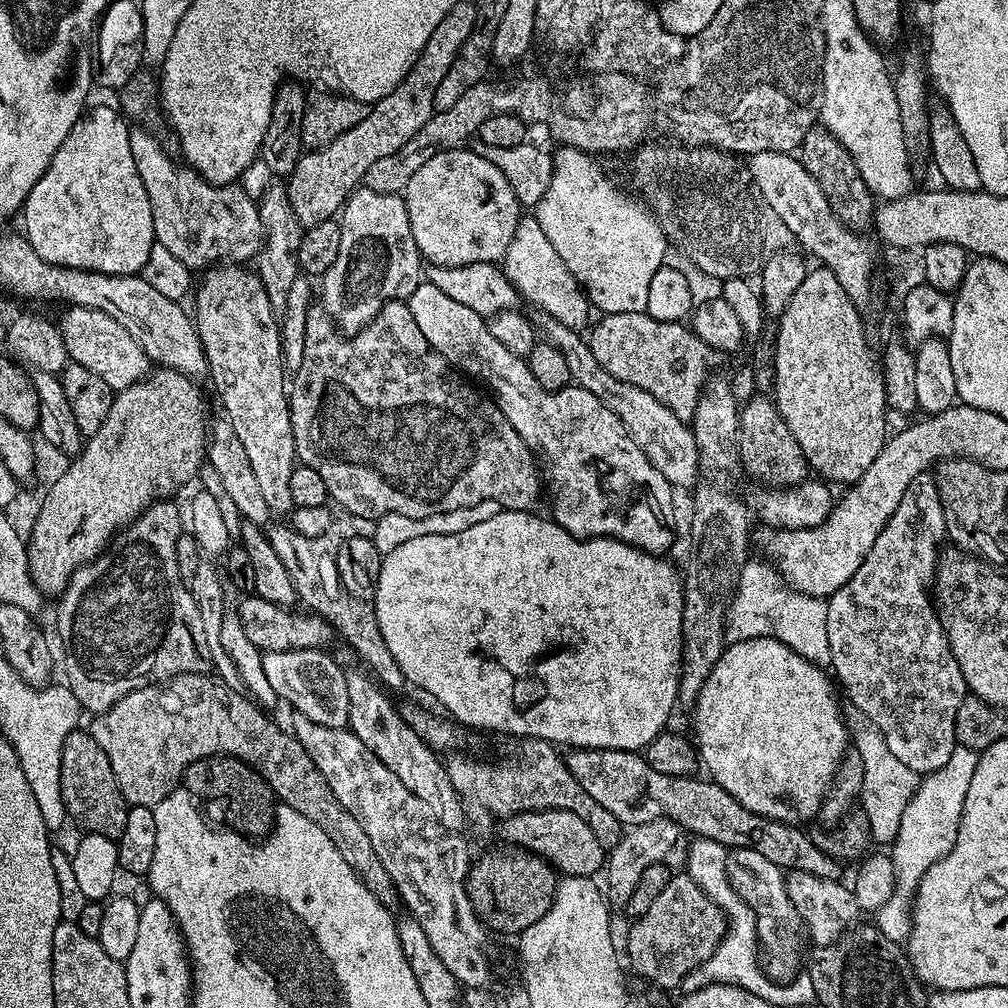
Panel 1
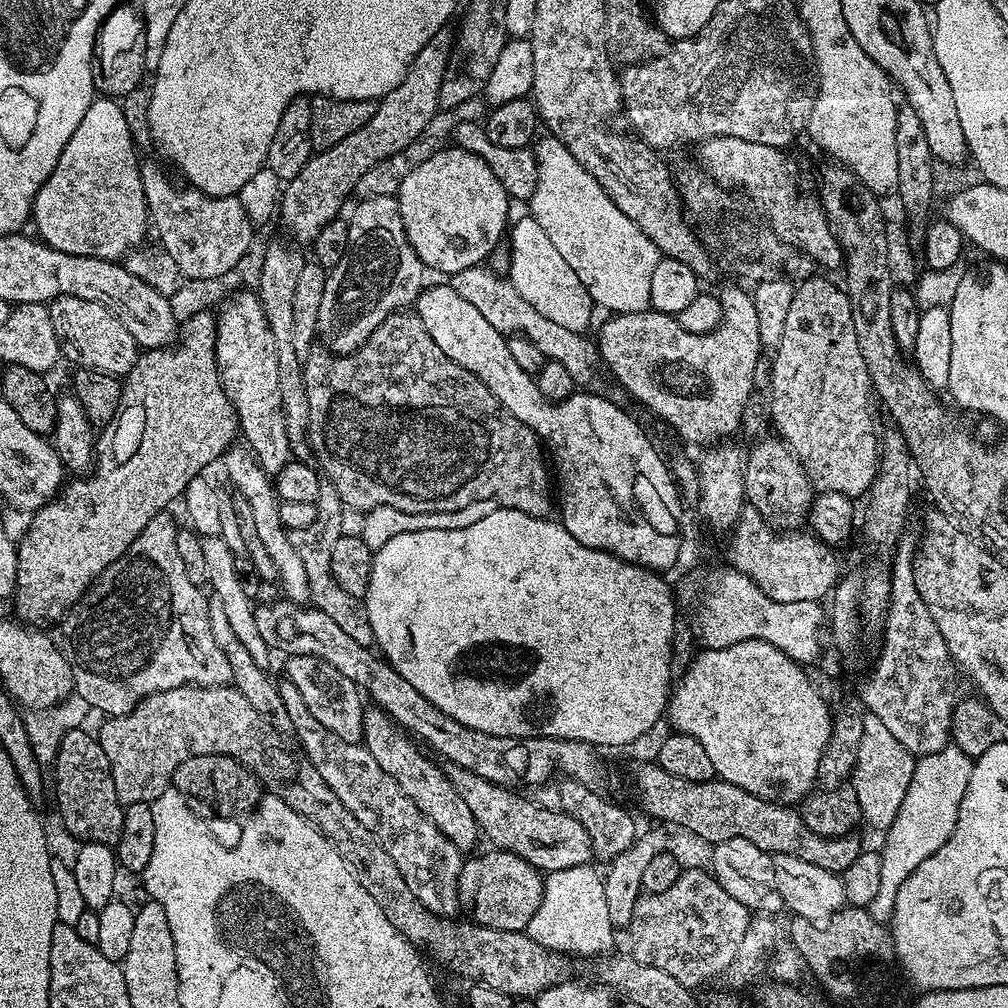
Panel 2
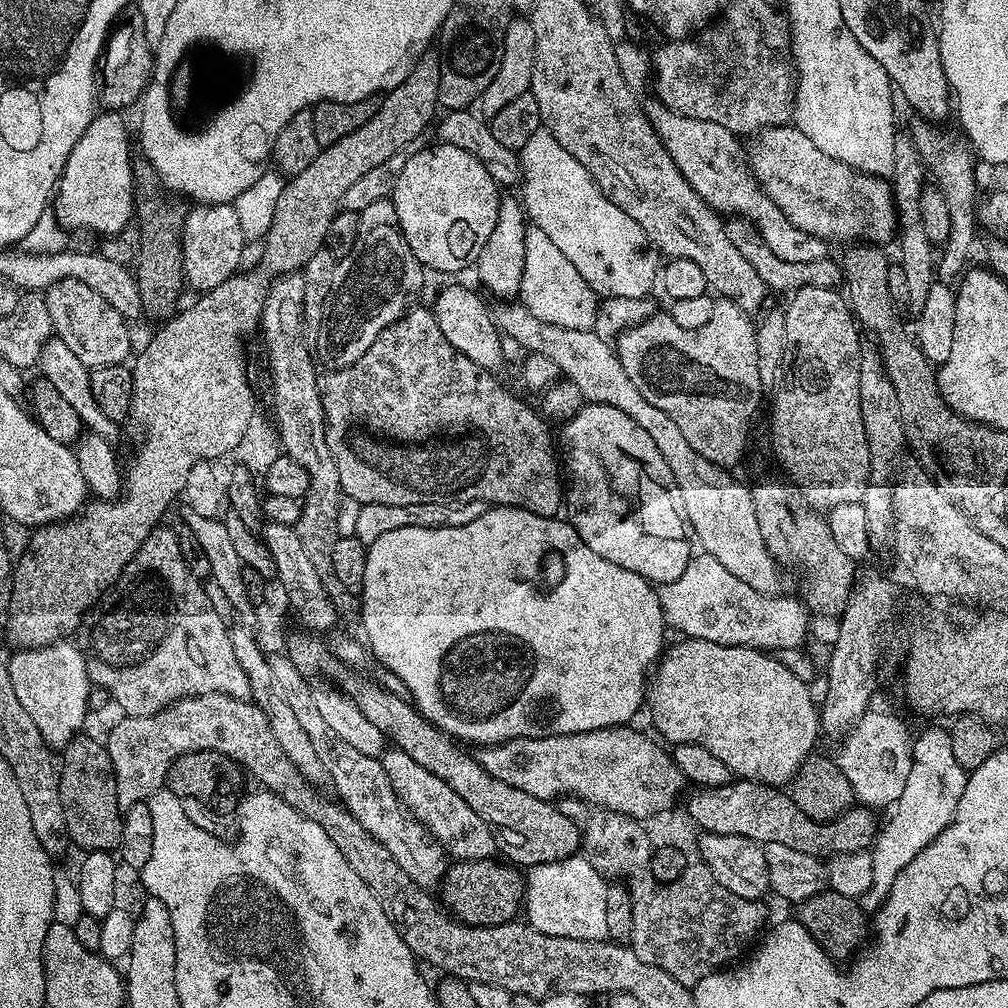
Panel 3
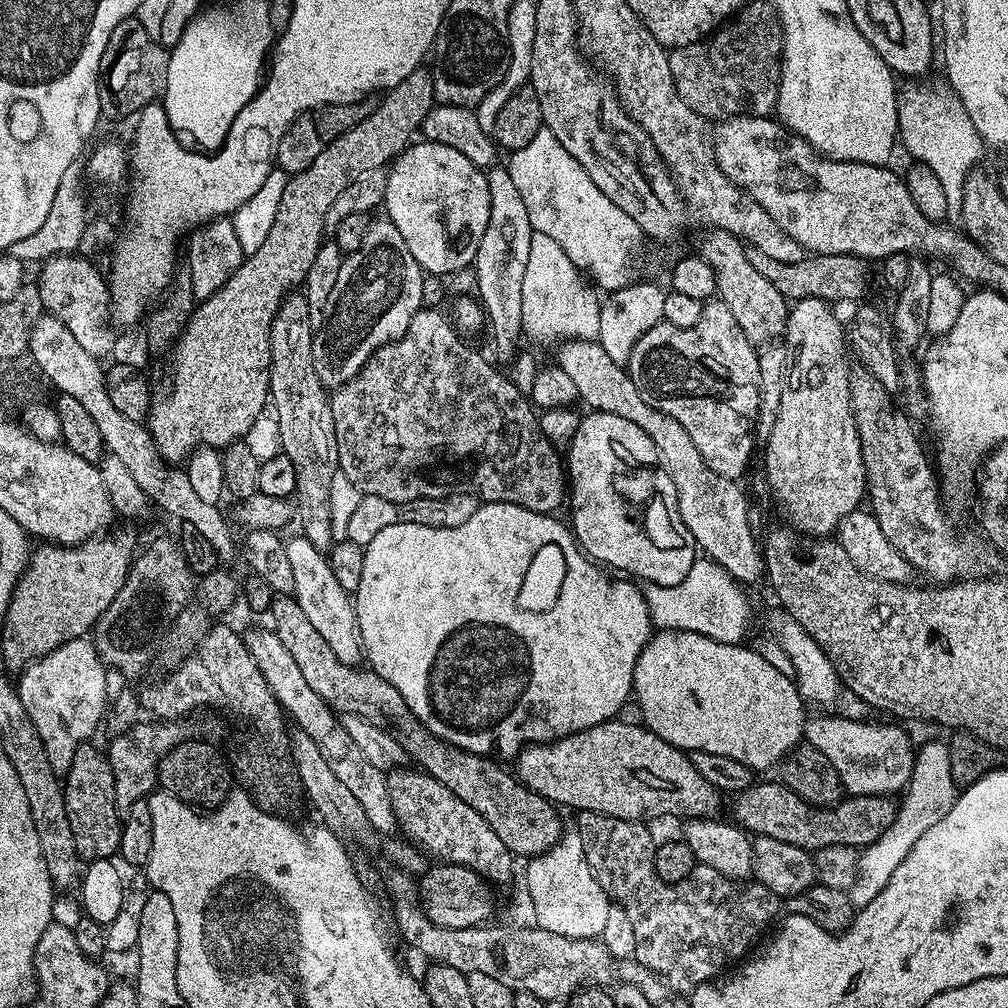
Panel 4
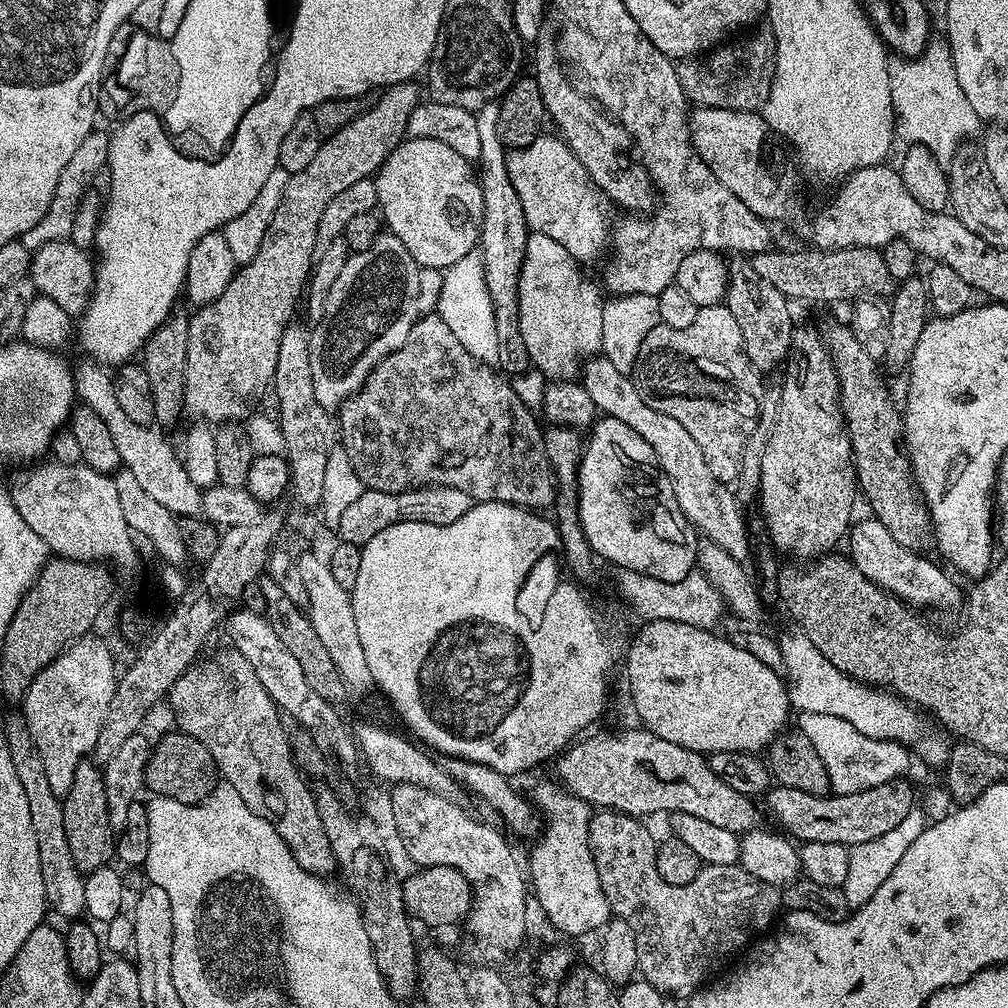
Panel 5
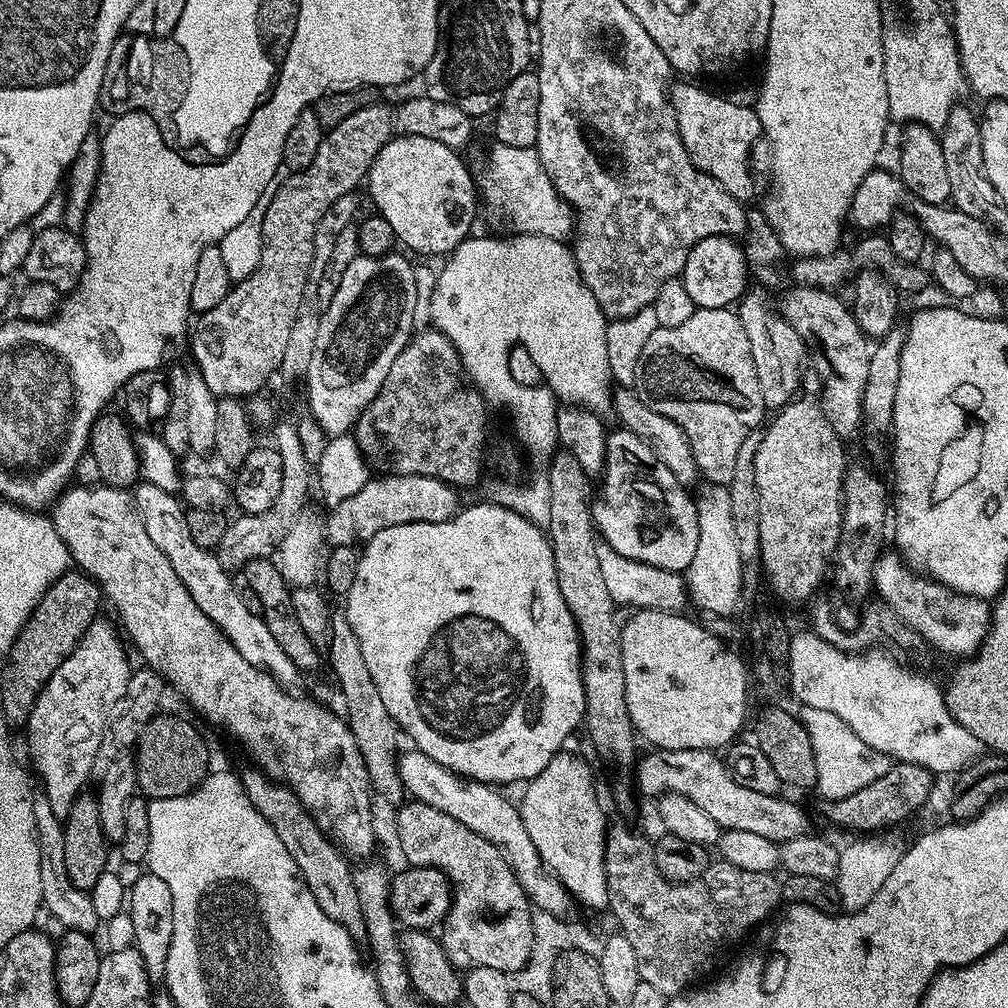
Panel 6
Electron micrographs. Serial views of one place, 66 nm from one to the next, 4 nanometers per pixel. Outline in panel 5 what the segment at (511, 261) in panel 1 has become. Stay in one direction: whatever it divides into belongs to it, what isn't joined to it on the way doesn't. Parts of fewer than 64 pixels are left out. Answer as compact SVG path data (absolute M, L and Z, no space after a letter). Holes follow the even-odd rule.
M532 232L529 235L524 255L524 269L520 271L518 327L526 342L531 367L540 371L549 381L573 379L581 371L582 358L591 358L602 348L602 316L606 300L601 289L597 285L596 289L584 277L580 268L583 267L572 259L564 247L558 246L554 238L546 238L546 234L541 232Z

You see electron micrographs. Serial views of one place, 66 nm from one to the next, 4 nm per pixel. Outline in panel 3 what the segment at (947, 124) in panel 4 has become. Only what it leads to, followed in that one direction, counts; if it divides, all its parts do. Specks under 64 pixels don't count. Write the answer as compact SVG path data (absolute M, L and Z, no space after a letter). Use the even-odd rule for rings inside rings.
M922 124L914 132L916 147L925 159L928 159L930 170L936 176L935 183L939 186L940 193L946 200L950 215L950 238L943 245L942 260L937 263L936 274L941 283L951 283L970 267L983 267L988 264L988 249L978 236L978 216L976 213L976 176L972 164L972 154L969 149L936 147L936 136ZM972 159L972 160L971 160ZM978 233L978 234L977 234ZM953 279L953 280L952 280Z

